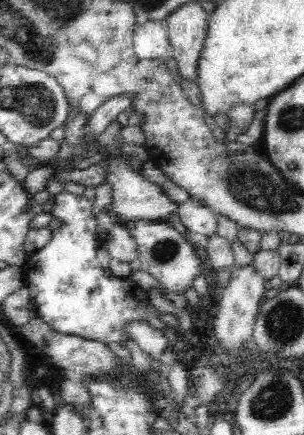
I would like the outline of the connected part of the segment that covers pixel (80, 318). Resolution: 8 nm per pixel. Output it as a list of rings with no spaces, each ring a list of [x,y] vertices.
[[[61,192],[54,195],[52,215],[62,221],[62,227],[52,230],[52,239],[38,251],[29,254],[26,263],[22,265],[26,286],[29,289],[30,309],[37,313],[53,330],[64,334],[80,336],[107,344],[122,344],[130,341],[124,332],[124,325],[134,320],[145,320],[155,328],[162,329],[166,323],[158,318],[159,311],[148,298],[148,291],[132,282],[132,279],[106,276],[104,268],[96,260],[96,251],[103,245],[102,238],[96,230],[96,217],[92,215],[92,201],[74,192]]]

